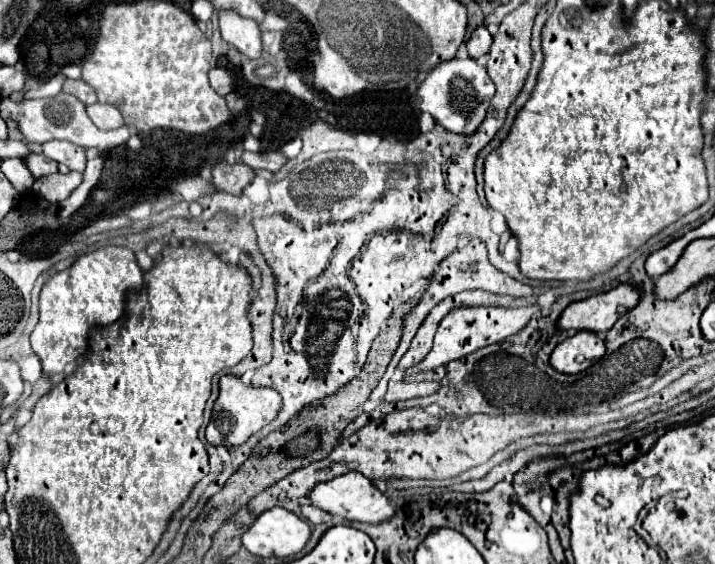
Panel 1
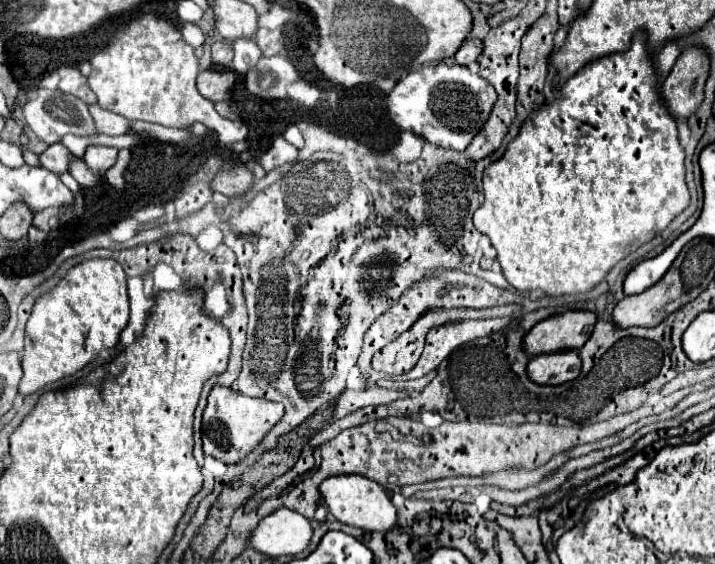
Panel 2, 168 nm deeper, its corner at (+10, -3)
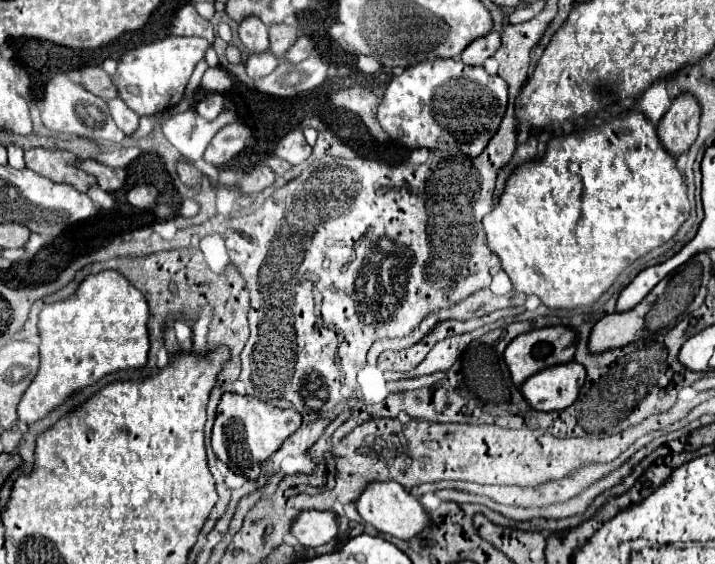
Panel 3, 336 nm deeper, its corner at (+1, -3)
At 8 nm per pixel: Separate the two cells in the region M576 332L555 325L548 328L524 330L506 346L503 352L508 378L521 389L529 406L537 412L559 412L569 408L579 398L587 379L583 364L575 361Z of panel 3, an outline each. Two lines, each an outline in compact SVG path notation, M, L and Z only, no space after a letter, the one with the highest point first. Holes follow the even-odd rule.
M562 325L524 330L523 334L516 336L503 352L505 367L508 369L508 378L513 381L514 386L521 389L522 384L534 374L538 374L546 368L575 361L575 339L575 330Z
M576 361L546 368L521 386L529 406L537 412L559 412L579 398L587 379L583 364Z

